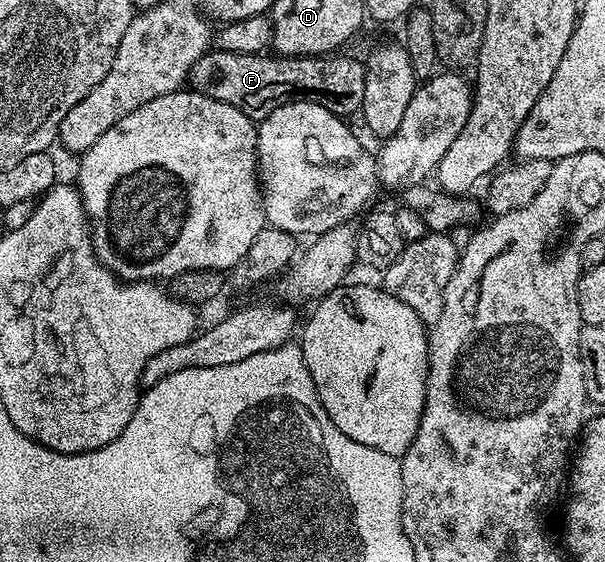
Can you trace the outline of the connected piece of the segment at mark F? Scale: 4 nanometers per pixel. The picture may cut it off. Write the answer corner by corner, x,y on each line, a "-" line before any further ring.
212,49
193,65
189,87
205,97
213,97
213,101
225,101
225,105
241,109
241,113
256,121
269,117
269,113
281,105
301,101
310,101
313,105
321,105
321,109
329,109
329,113
348,117
363,106
365,66
360,60
358,63
355,59
335,58
339,57
242,55

